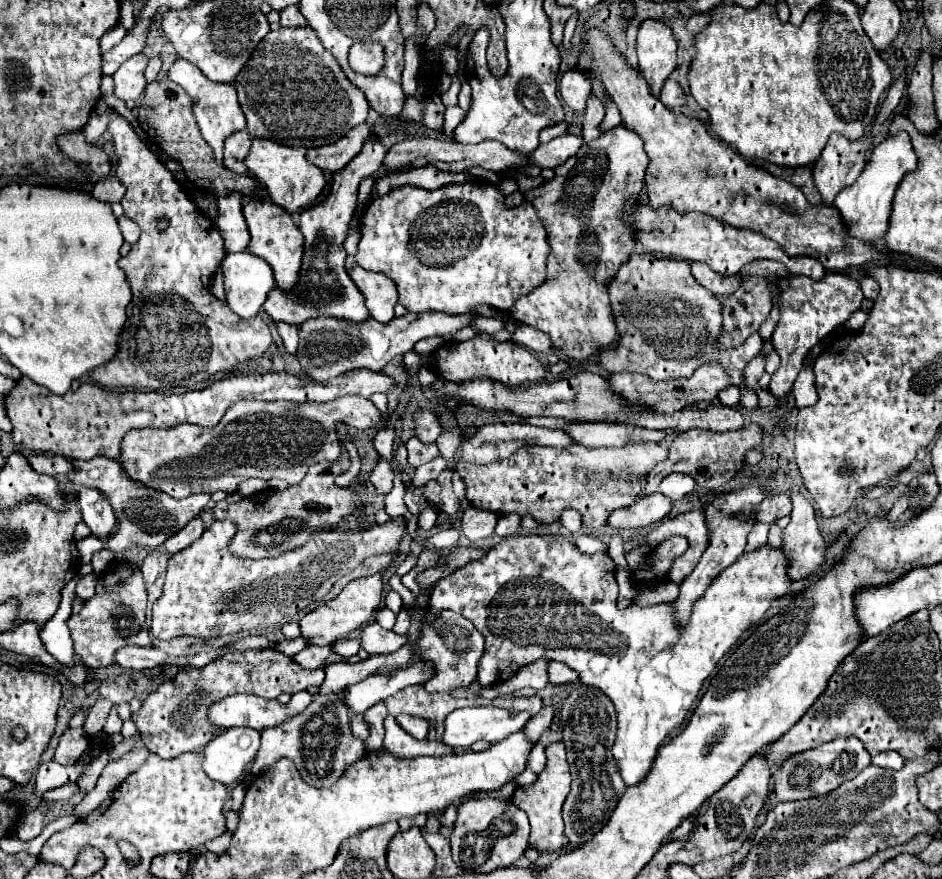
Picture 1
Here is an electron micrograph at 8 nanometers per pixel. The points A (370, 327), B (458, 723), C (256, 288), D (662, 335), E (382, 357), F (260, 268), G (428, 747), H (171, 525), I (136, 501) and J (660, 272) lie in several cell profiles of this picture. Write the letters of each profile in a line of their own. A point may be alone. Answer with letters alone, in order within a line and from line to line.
A E
B
C F
D J
G
H I

